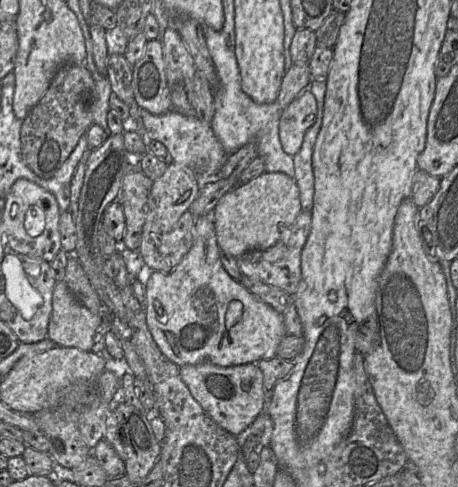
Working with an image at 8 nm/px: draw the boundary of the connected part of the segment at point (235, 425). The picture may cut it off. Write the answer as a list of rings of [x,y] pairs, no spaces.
[[[203,363],[180,367],[183,382],[193,398],[223,429],[237,436],[247,429],[265,409],[267,391],[257,363],[221,367]]]

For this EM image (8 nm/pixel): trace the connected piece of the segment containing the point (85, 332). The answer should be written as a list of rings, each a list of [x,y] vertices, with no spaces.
[[[64,281],[56,282],[47,338],[58,346],[91,351],[93,337],[103,321],[71,292]]]

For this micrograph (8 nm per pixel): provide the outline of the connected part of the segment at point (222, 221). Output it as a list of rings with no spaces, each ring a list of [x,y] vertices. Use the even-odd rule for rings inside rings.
[[[265,171],[246,183],[239,183],[216,204],[212,221],[218,246],[235,258],[248,251],[268,249],[277,243],[301,211],[295,179],[282,172]]]

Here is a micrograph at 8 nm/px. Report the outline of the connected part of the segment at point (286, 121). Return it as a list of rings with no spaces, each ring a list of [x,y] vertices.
[[[305,89],[283,111],[280,118],[279,137],[283,150],[294,157],[300,150],[307,130],[317,115],[315,96]]]

